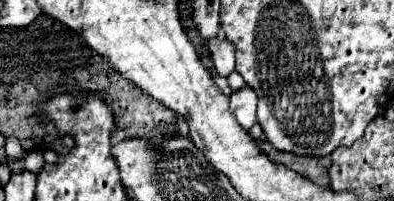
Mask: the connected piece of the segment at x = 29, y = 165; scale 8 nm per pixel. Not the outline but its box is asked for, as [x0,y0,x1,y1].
[26,151,44,175]

